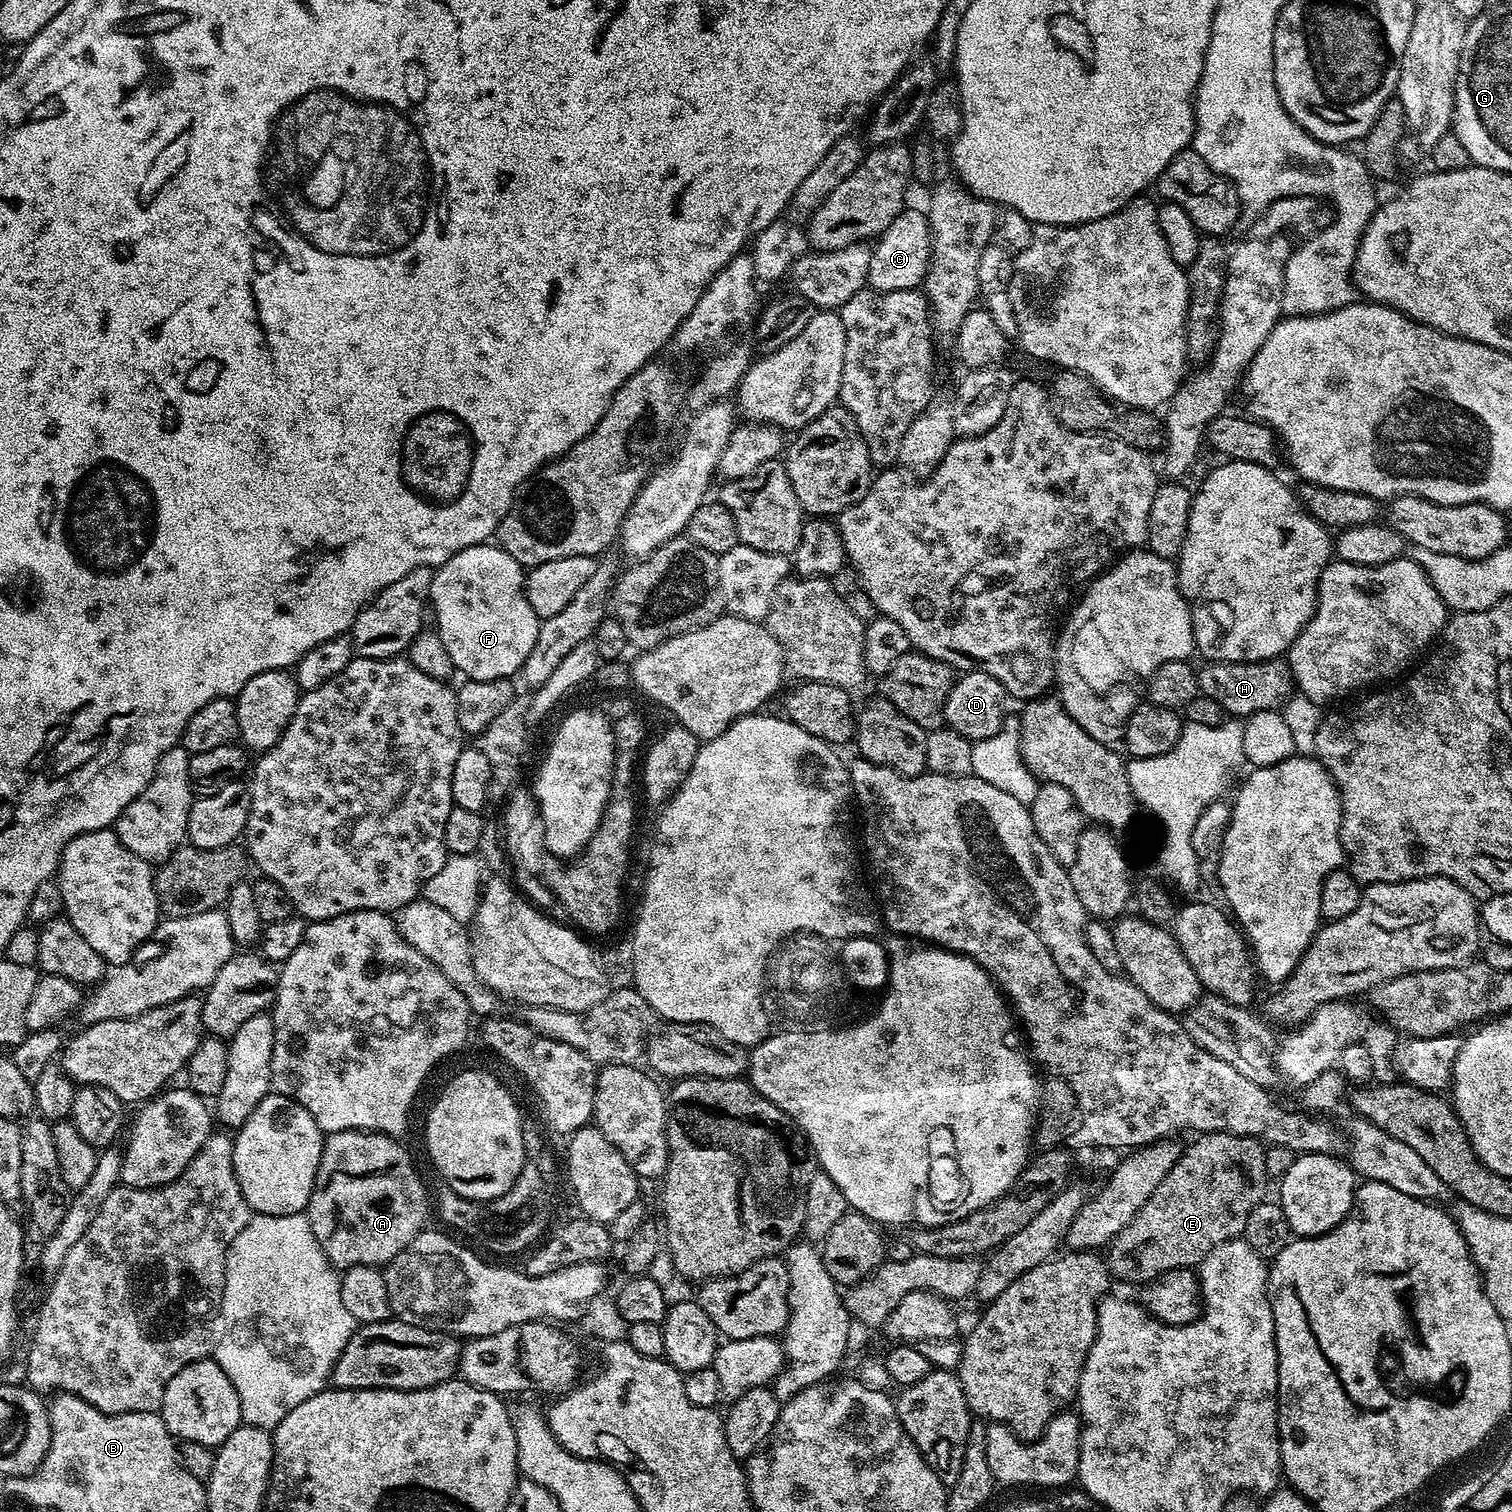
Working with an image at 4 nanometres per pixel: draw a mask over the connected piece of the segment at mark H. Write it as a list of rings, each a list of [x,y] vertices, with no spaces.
[[[1284,658],[1259,660],[1253,664],[1218,664],[1208,662],[1196,673],[1200,687],[1199,695],[1212,696],[1229,717],[1247,718],[1259,712],[1274,712],[1283,709],[1294,695],[1292,671]]]

